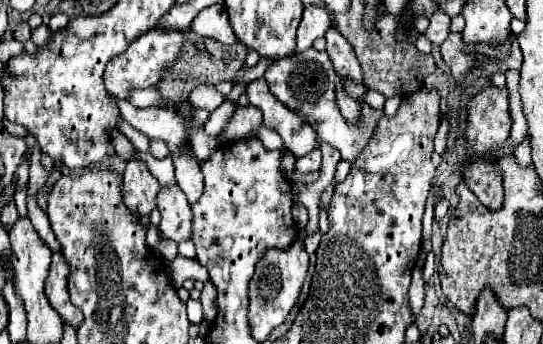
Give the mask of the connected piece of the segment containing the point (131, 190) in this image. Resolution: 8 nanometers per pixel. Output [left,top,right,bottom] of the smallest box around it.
[122,160,158,216]

